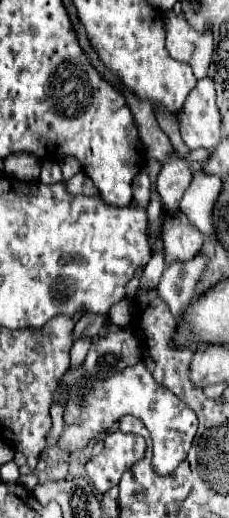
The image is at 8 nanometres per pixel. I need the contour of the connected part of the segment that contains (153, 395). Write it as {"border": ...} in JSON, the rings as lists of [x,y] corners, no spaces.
{"border":[[[144,361],[136,363],[134,367],[126,367],[122,373],[116,373],[112,377],[104,377],[104,379],[88,379],[84,381],[86,395],[80,403],[82,407],[82,415],[78,417],[78,423],[66,425],[62,429],[62,435],[58,437],[58,447],[62,451],[74,453],[80,451],[88,445],[88,441],[100,437],[100,433],[106,433],[108,429],[112,429],[124,415],[134,415],[140,417],[146,425],[146,429],[150,431],[150,437],[154,441],[154,457],[152,457],[152,465],[160,475],[172,475],[172,471],[178,467],[178,463],[182,463],[182,459],[186,459],[190,445],[194,441],[196,435],[196,427],[198,427],[198,419],[194,415],[194,411],[190,411],[190,407],[186,407],[186,403],[182,403],[178,397],[174,397],[166,387],[154,383],[150,371],[146,369]]]}

